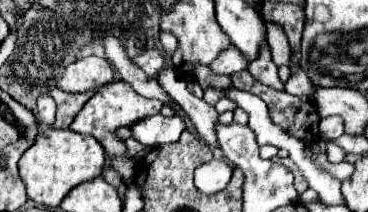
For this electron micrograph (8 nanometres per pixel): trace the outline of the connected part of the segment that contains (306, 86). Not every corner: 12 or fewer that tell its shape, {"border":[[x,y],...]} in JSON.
{"border":[[298,65],[286,91],[300,99],[312,95],[312,83]]}

